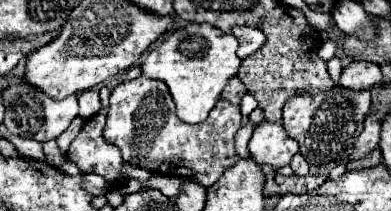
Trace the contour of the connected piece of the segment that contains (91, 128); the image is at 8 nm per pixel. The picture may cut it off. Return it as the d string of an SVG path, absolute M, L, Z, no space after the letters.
M102 108L98 114L94 114L92 118L88 118L84 122L84 128L80 130L80 134L72 140L70 144L70 150L68 150L68 160L72 160L80 172L94 172L98 176L102 176L106 182L110 184L116 184L120 186L124 180L128 178L134 178L134 180L140 180L140 182L146 182L154 176L152 170L144 170L140 166L128 166L128 162L122 160L122 154L116 146L112 146L110 142L104 140L104 126L106 126L106 114L108 110Z

